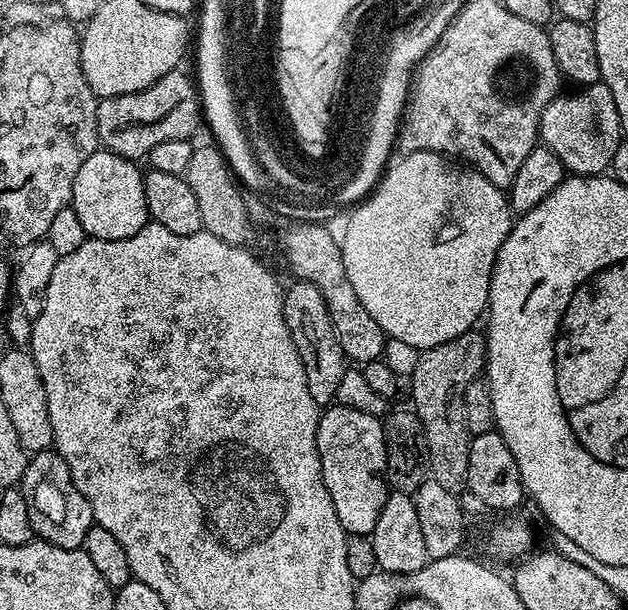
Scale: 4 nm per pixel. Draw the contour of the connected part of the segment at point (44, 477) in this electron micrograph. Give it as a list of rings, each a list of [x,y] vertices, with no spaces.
[[[54,449],[32,453],[28,457],[27,467],[23,473],[21,489],[25,496],[25,504],[29,504],[31,526],[42,541],[51,542],[55,546],[69,548],[70,550],[78,550],[82,547],[85,536],[94,523],[95,517],[91,511],[89,500],[85,500],[85,496],[81,496],[81,492],[77,488],[77,484],[73,484],[69,464],[65,464],[65,460],[60,454],[55,453]]]

